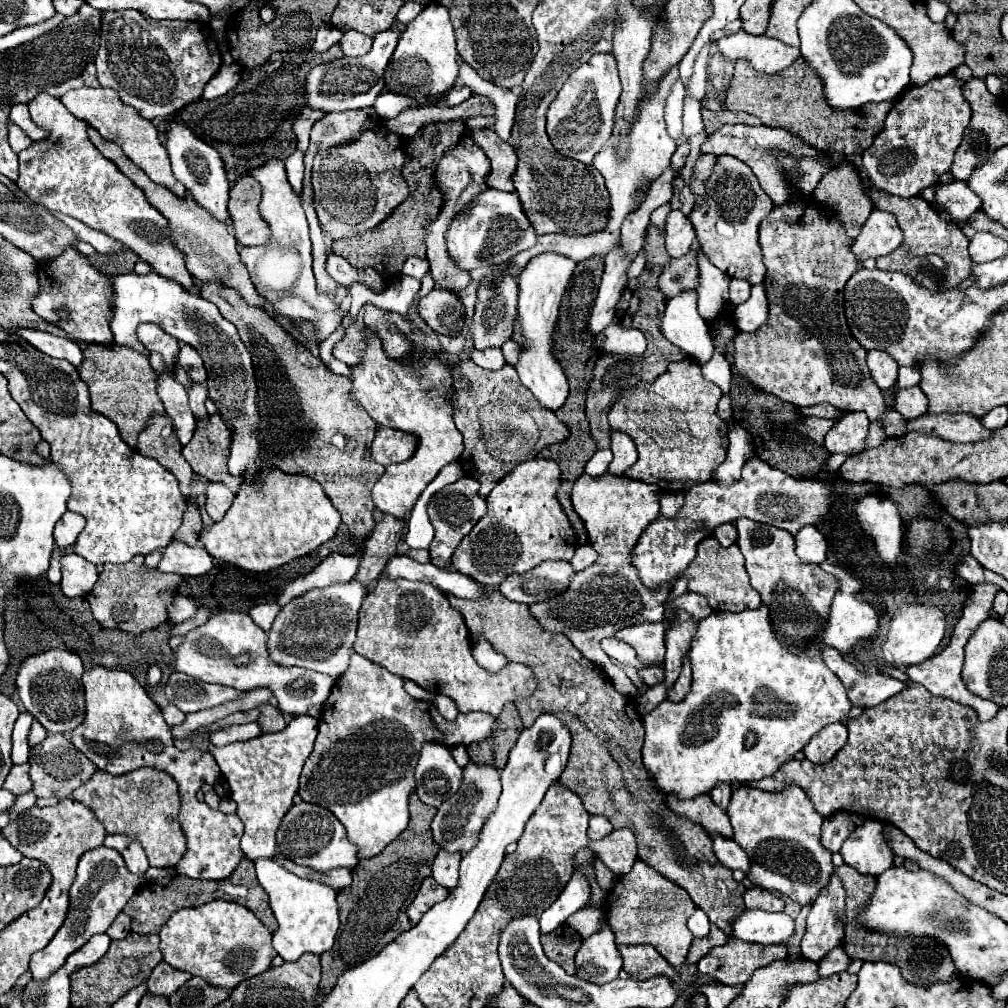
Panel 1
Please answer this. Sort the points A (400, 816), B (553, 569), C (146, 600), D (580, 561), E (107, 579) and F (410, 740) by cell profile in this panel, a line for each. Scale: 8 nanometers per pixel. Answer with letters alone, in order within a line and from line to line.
A F
B
C E
D

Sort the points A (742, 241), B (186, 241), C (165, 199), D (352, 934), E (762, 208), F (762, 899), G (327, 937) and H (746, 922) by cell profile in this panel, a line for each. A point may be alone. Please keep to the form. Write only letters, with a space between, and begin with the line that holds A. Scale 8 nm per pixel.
A E
B C
D
F
G
H

